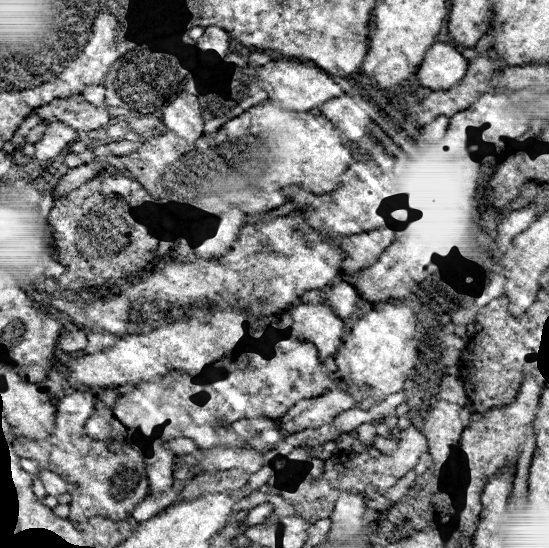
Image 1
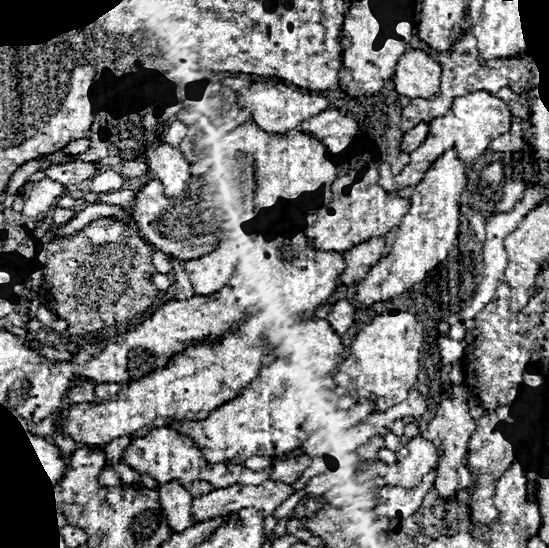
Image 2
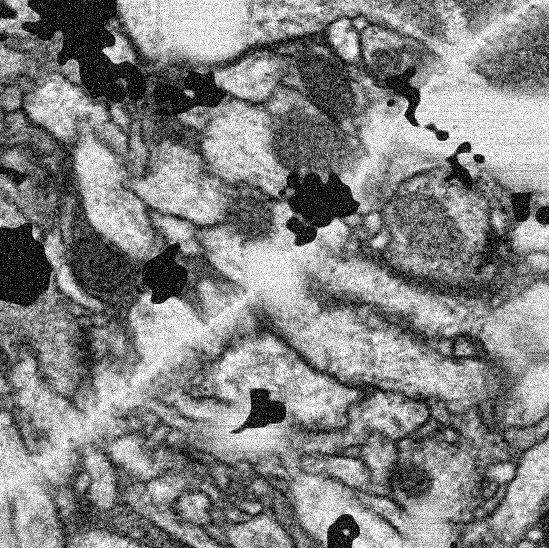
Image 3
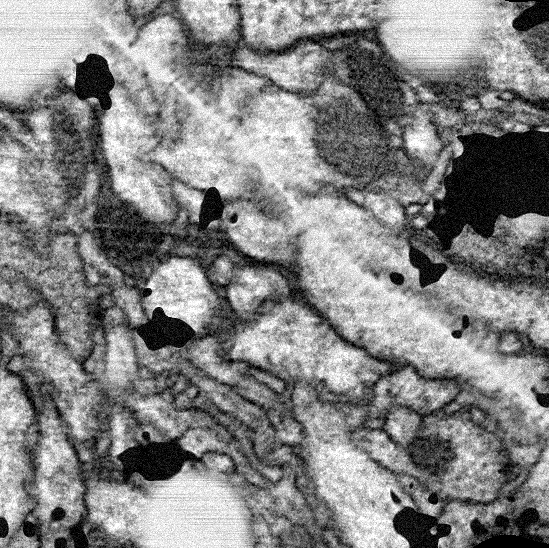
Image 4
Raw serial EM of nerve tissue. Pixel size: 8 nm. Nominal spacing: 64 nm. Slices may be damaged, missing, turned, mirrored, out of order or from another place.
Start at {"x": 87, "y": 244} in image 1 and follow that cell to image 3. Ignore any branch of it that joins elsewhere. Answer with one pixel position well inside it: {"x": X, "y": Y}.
{"x": 438, "y": 227}

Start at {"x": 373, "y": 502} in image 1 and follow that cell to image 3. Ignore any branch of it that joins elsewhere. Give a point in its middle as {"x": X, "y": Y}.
{"x": 166, "y": 489}

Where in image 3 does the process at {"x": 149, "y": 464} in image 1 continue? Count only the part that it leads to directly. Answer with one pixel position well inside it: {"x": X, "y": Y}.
{"x": 378, "y": 454}

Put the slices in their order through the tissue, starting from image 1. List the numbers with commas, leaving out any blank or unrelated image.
1, 2, 3, 4

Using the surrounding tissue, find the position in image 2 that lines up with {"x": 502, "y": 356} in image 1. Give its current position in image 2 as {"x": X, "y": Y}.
{"x": 502, "y": 358}

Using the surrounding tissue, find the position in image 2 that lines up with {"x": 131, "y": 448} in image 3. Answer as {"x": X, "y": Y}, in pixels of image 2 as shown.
{"x": 417, "y": 451}

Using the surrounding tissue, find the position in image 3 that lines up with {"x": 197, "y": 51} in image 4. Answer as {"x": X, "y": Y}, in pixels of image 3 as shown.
{"x": 147, "y": 64}

